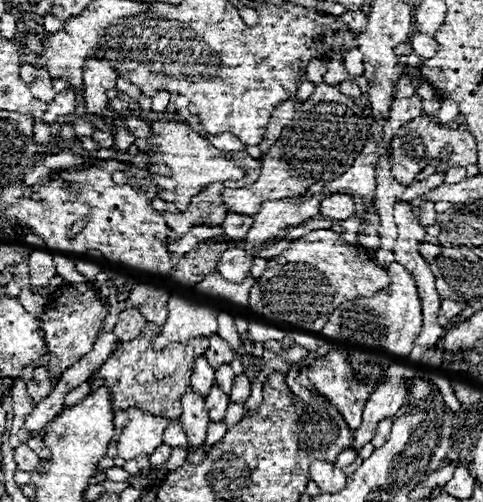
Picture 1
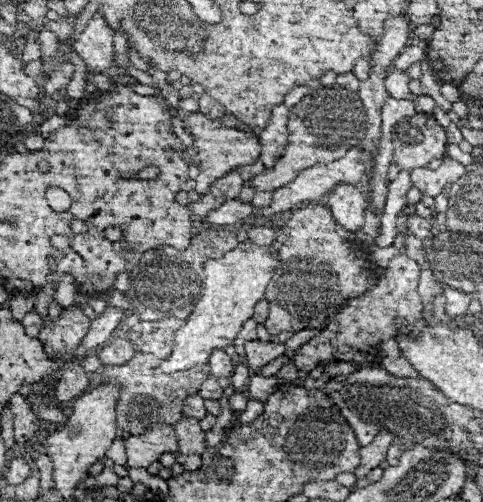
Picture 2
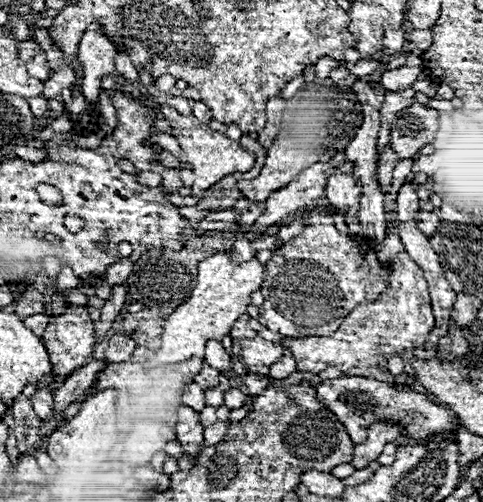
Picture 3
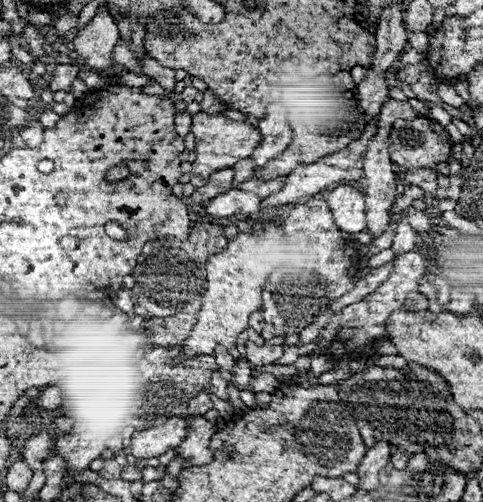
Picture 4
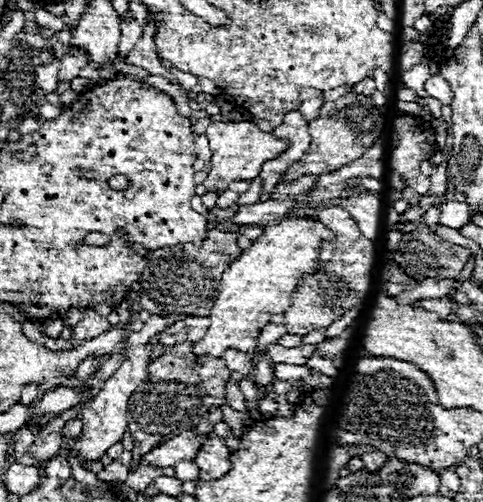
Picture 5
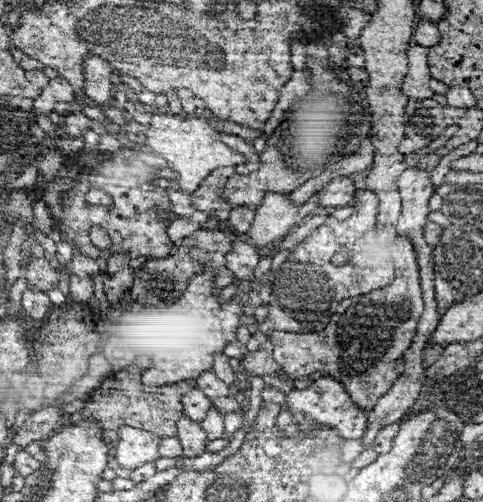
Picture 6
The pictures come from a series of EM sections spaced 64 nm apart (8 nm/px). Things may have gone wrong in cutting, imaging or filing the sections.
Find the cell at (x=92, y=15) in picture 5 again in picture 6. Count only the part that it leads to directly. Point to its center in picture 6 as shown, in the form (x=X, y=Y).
(x=98, y=71)

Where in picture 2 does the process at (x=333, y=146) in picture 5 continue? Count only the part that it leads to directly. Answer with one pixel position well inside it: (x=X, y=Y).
(x=323, y=128)

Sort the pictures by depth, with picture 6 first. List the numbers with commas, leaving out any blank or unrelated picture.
6, 1, 3, 2, 4, 5

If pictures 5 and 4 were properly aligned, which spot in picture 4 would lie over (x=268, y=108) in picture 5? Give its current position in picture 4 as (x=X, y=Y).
(x=250, y=101)

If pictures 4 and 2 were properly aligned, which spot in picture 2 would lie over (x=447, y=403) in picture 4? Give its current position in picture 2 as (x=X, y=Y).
(x=445, y=402)

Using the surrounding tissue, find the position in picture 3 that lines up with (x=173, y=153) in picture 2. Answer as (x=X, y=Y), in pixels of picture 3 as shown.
(x=171, y=162)

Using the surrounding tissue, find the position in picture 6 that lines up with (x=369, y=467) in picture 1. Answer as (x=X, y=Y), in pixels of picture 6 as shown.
(x=375, y=474)

